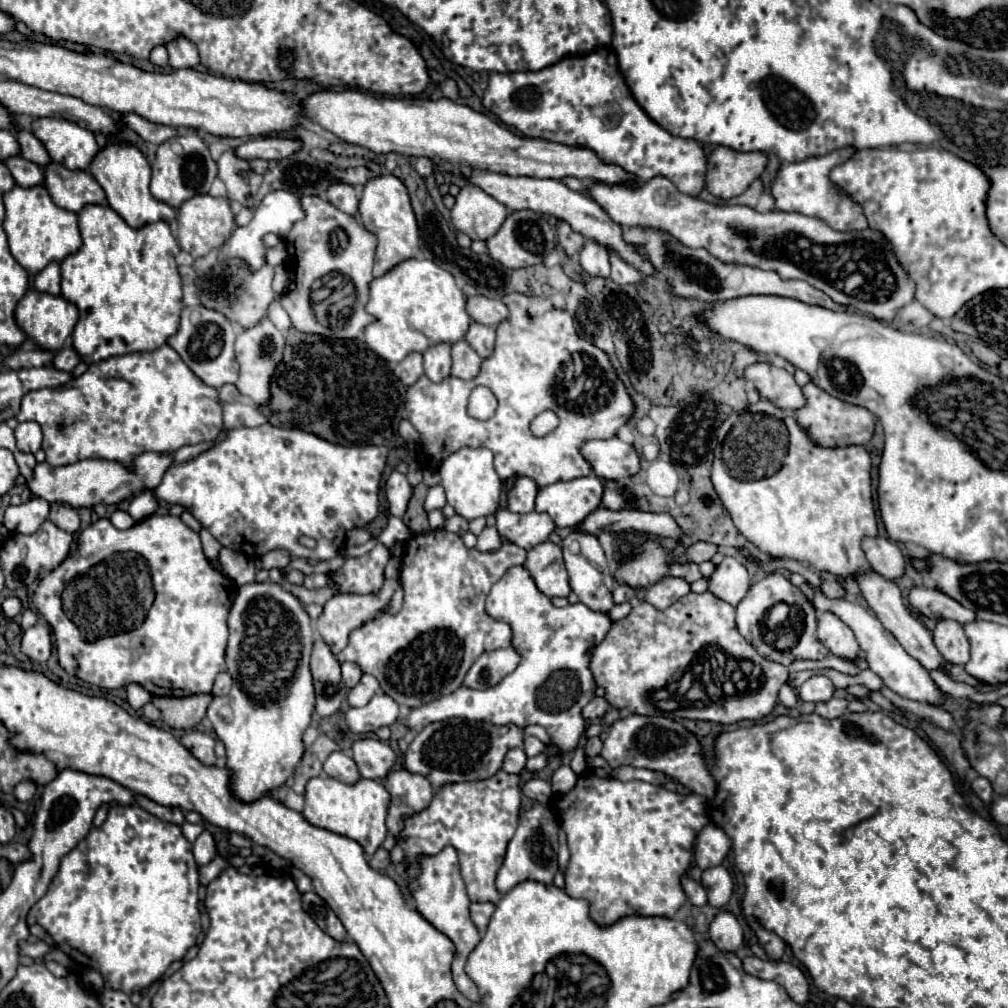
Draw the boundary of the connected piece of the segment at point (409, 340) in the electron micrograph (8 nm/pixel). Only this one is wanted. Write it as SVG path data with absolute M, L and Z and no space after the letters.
M405 259L385 275L375 277L369 283L369 303L365 309L375 317L375 323L365 327L367 347L393 363L403 361L411 351L423 353L439 341L455 343L463 339L467 325L471 325L465 311L465 295L455 285L455 279L427 259Z

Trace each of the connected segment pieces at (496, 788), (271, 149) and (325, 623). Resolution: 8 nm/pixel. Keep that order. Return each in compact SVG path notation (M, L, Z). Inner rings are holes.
M503 769L497 771L493 777L483 779L483 781L465 781L465 783L449 783L443 785L441 789L435 791L431 803L427 809L411 815L405 819L405 825L397 837L397 843L401 845L405 857L407 857L407 867L403 869L401 877L409 883L419 877L421 869L417 865L419 857L433 857L441 853L445 847L453 847L459 855L459 867L461 867L461 877L467 885L467 895L473 903L499 903L501 893L495 889L495 875L499 865L503 863L503 855L507 849L507 841L513 837L517 819L519 819L519 805L521 805L521 787L519 787L519 775L505 773Z
M255 137L255 139L249 139L247 143L243 143L241 147L235 149L235 153L247 161L255 159L255 157L263 157L267 161L275 159L287 159L291 157L293 153L301 151L303 147L303 141L301 139L291 139L291 137Z
M393 577L393 579L385 579L381 591L375 593L375 595L373 593L369 593L369 595L357 595L357 593L353 593L353 595L341 595L341 593L337 593L335 597L331 597L323 605L323 615L319 617L317 627L319 627L321 637L325 639L325 643L331 647L331 651L335 655L347 645L347 639L349 639L351 631L363 627L369 621L375 621L381 615L381 611L387 607L387 603L389 603L389 599L391 599L391 595L395 593L397 587L399 587L399 579Z

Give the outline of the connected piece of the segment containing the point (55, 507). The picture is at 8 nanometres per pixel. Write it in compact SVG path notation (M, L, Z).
M51 503L49 519L67 533L75 533L79 529L79 513L65 503Z

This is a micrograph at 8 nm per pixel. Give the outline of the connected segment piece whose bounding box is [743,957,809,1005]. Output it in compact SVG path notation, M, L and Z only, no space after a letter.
M745 957L743 971L753 977L759 977L765 981L775 981L775 983L783 985L785 991L789 993L789 997L799 1005L807 1005L807 1001L809 1001L807 977L799 967L795 967L791 963L761 961L757 957Z

